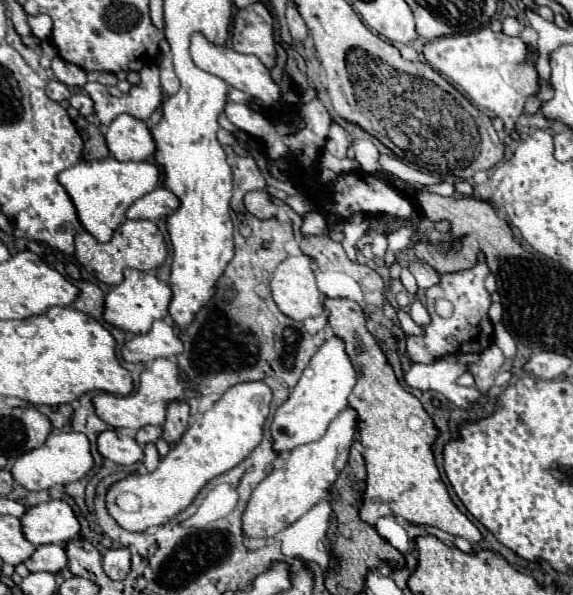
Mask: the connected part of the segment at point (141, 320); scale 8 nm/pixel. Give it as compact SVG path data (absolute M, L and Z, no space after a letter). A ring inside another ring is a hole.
M125 268L125 280L105 296L105 314L103 314L103 318L109 324L113 324L113 326L117 326L125 332L147 334L155 320L167 316L171 296L173 296L171 288L165 282L157 280L157 276L153 272L141 272L141 270Z

